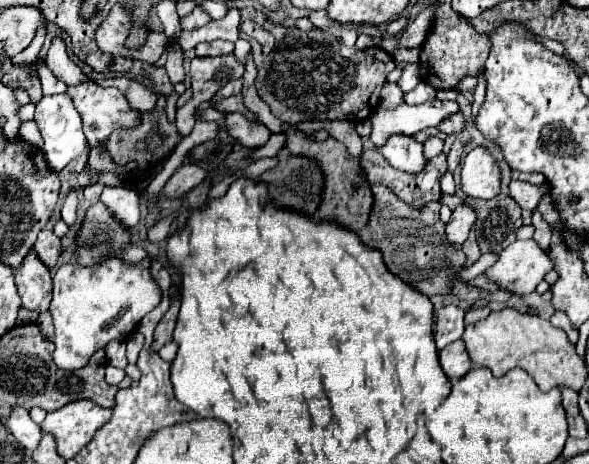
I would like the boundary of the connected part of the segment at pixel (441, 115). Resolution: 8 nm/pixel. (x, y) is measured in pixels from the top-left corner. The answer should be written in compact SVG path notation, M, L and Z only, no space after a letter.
M432 100L418 106L402 104L394 110L378 108L370 116L372 122L370 140L380 148L390 134L412 136L428 126L438 126L444 118L450 118L456 112L460 112L458 102L448 102L448 100Z

